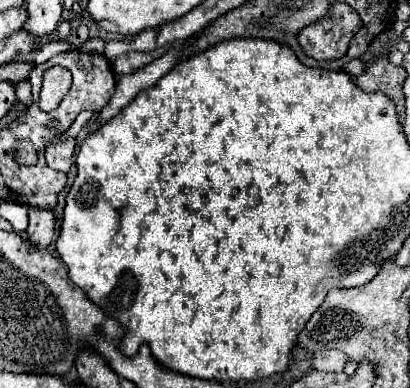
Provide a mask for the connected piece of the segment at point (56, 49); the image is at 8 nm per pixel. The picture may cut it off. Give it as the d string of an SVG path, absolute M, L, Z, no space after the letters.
M51 40L50 42L43 45L36 53L34 57L34 63L35 65L39 65L47 60L49 60L51 57L63 53L68 52L72 50L78 49L77 47L73 45L69 45L65 41L62 40Z

